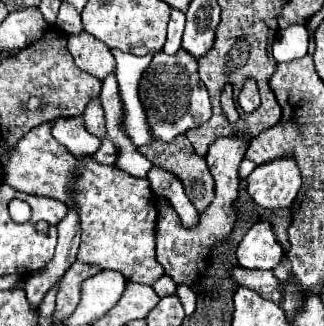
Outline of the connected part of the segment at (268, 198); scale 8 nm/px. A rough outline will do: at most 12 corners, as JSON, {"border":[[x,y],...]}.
{"border":[[278,158],[246,178],[262,208],[288,208],[300,190],[294,158]]}

